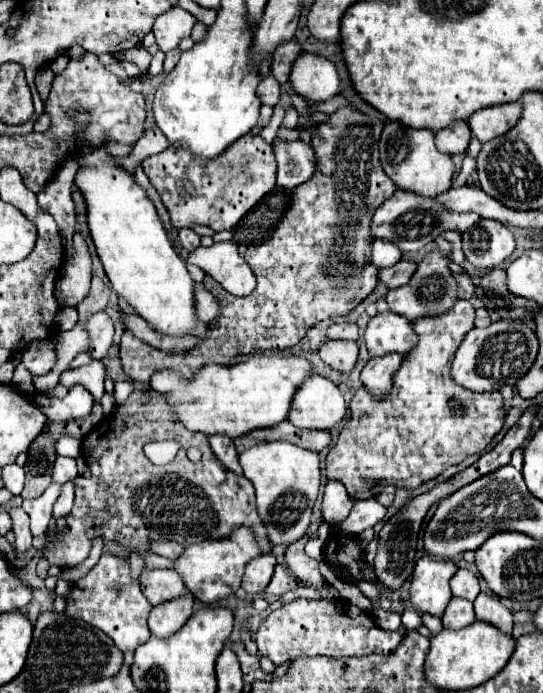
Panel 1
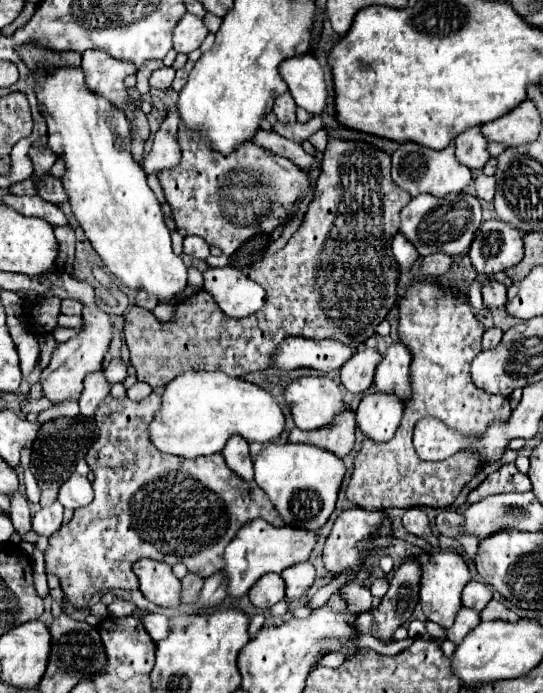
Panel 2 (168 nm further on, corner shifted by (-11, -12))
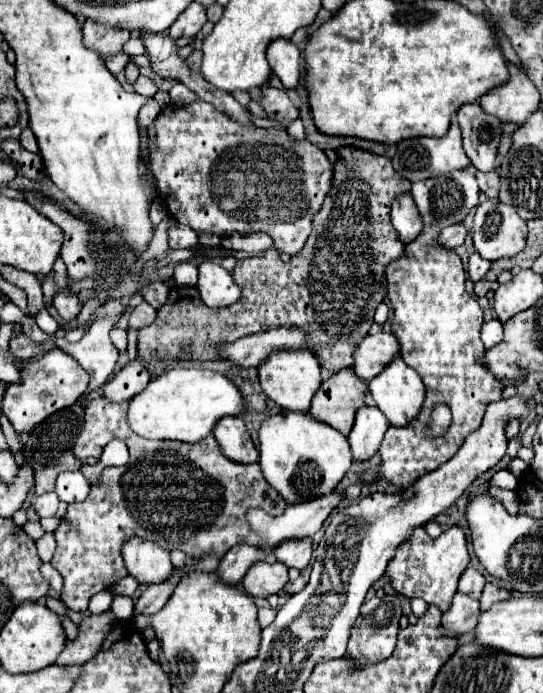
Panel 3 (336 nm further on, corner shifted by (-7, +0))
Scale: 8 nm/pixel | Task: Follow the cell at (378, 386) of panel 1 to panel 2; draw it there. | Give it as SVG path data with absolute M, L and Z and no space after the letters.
M372 392L366 394L356 410L356 422L362 428L364 436L386 442L396 432L404 412L404 402L396 394Z

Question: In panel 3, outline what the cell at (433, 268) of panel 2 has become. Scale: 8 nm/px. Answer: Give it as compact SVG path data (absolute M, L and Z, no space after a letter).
M462 222L460 224L452 224L452 226L442 230L440 244L444 244L446 248L456 248L456 246L460 246L464 242L466 234L468 234L468 230L466 230L466 226Z

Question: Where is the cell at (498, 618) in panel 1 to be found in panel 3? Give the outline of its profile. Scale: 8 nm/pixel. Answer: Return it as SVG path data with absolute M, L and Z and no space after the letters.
M488 582L488 584L484 586L482 598L480 598L480 606L482 606L482 610L488 610L494 602L508 600L508 598L510 598L510 592L508 592L508 590L500 588L500 586L498 586L498 584L494 584L494 582Z

